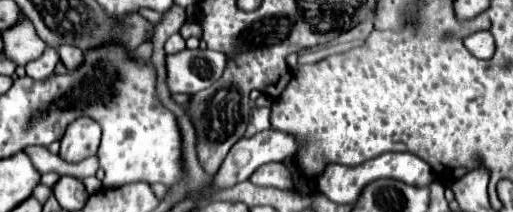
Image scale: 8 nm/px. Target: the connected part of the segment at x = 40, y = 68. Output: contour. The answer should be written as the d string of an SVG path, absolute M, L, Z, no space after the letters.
M47 48L39 58L31 60L25 70L27 70L27 76L35 78L35 80L43 80L43 78L49 78L55 70L55 64L59 62L59 54L55 48Z

